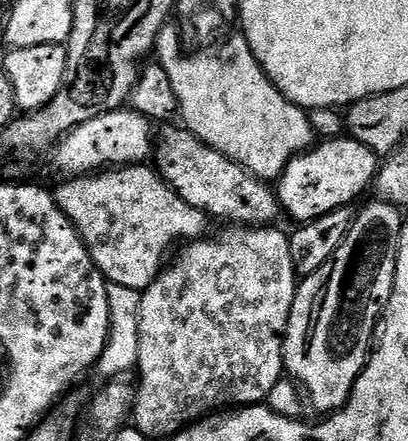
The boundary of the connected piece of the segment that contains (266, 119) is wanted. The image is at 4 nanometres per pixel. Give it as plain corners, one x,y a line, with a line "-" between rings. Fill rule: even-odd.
174,24
164,25
159,32
159,38
155,40
153,50
158,64
165,67
165,75
175,92
175,98
179,104
178,116
183,117
182,124
197,139
204,141
213,151
221,151
233,163
245,167
254,177
268,183
278,182
283,176
285,167
299,153
305,153
316,144
317,136
310,125
308,110
299,108
281,91
275,89
275,84
268,79
261,63
253,55
247,38
242,35
228,36
227,49
219,49
210,57
207,51
199,51
195,58
186,57
181,47
181,33

